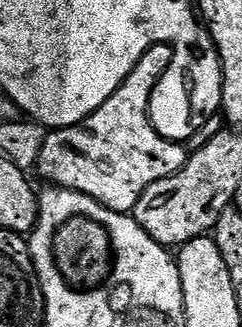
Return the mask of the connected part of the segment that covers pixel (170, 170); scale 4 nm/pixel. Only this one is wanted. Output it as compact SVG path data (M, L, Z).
M153 45L140 55L140 63L124 79L124 83L96 110L87 121L82 121L72 127L52 129L47 132L44 148L40 151L40 159L36 173L51 186L59 189L71 189L77 193L96 199L104 207L117 213L133 214L136 203L148 187L162 179L168 179L180 172L186 166L188 152L185 144L162 138L153 127L149 117L149 101L161 76L168 69L174 55L173 47L169 45Z

